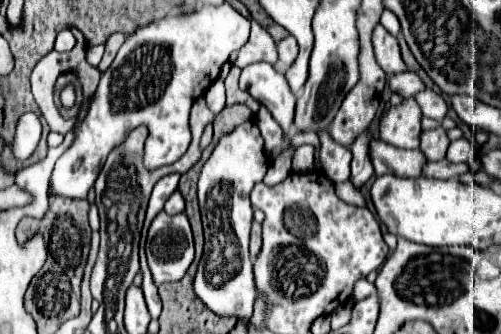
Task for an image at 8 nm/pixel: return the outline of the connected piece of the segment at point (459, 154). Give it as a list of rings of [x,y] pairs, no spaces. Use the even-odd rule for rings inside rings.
[[[460,138],[460,140],[450,142],[446,158],[448,158],[450,162],[458,164],[458,162],[468,162],[468,160],[474,158],[476,154],[478,154],[478,146],[476,146],[472,140],[468,140],[468,138]]]

